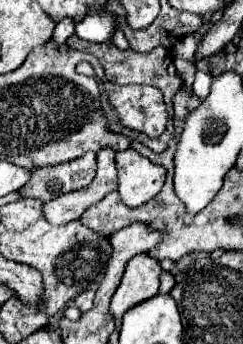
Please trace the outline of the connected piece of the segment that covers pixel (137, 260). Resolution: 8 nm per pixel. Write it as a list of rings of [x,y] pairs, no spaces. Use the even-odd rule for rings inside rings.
[[[140,253],[128,261],[122,283],[116,289],[112,303],[110,303],[110,315],[112,315],[112,319],[116,319],[118,327],[120,327],[122,315],[130,307],[134,307],[158,293],[160,273],[162,273],[162,269],[160,269],[158,261],[148,257],[146,253]]]

